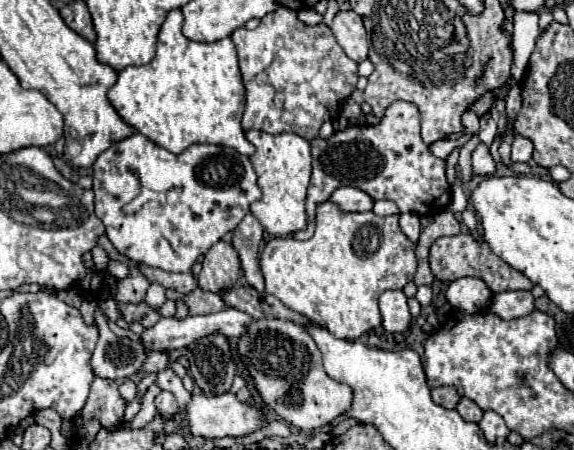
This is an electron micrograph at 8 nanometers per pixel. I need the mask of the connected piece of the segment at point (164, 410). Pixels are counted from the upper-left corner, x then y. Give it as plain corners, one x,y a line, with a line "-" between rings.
161,391
157,397
155,397
155,407
157,407
157,413
165,419
173,419
179,411
179,405
175,401
175,397
169,393
169,391

